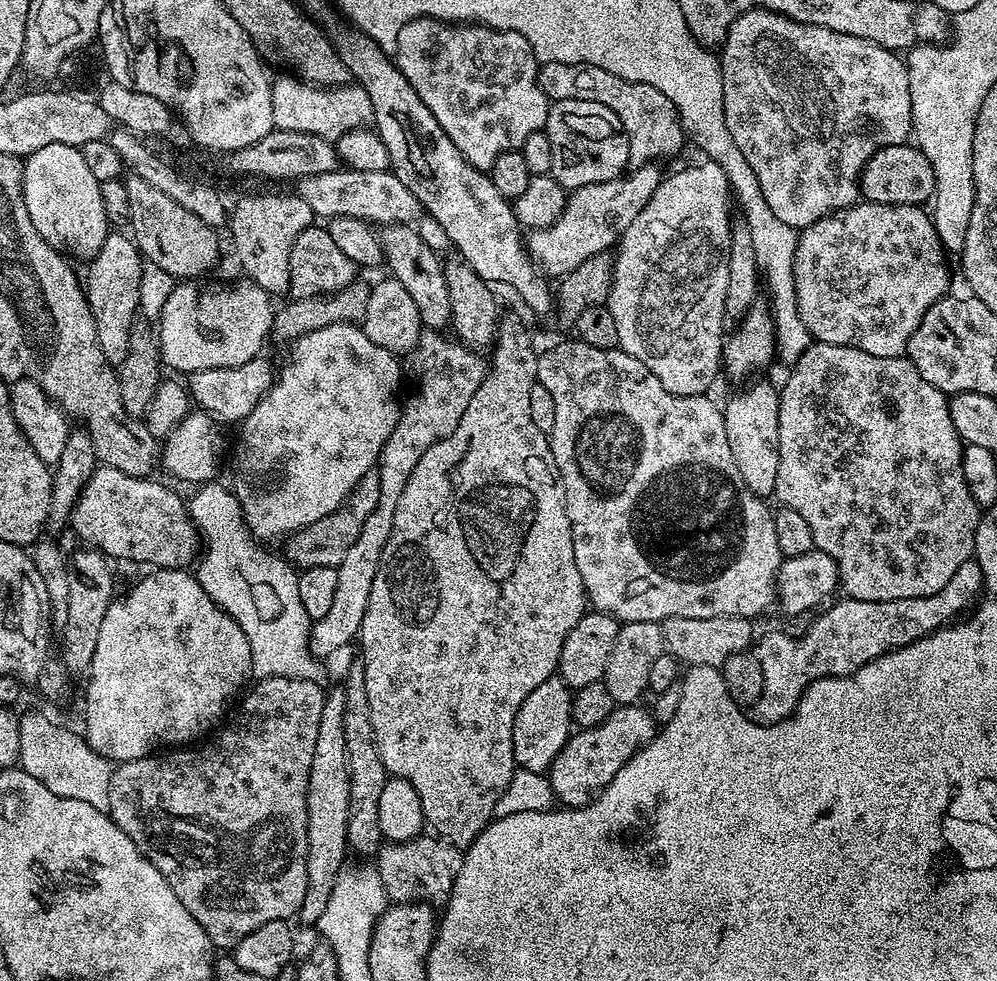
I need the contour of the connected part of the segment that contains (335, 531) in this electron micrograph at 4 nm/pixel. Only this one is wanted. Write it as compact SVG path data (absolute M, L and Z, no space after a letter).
M375 470L368 472L356 483L352 493L338 506L338 510L326 514L326 518L318 518L318 522L310 522L310 526L287 537L283 541L283 559L300 570L314 566L339 568L342 558L346 558L350 546L354 546L354 541L358 539L366 518L370 518L374 506L378 506L378 474Z

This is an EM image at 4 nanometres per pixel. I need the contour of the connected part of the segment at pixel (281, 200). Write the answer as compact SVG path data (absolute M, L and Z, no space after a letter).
M292 190L260 192L257 196L244 196L236 205L231 205L230 228L231 224L232 244L244 271L241 273L273 297L285 295L290 286L290 250L294 250L298 234L314 224L310 206Z

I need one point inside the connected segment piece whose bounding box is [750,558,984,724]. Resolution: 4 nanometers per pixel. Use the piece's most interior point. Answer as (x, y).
(848, 634)

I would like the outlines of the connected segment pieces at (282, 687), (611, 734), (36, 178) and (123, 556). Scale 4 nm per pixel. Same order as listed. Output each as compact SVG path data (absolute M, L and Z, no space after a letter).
M271 676L256 682L252 693L244 700L232 725L209 746L208 752L172 750L167 754L144 756L141 760L125 760L112 769L108 815L138 846L138 850L166 878L170 890L178 894L178 902L194 914L194 922L206 930L213 949L231 950L246 934L266 926L266 922L291 921L299 913L302 898L306 898L306 786L310 782L310 762L314 762L314 742L318 742L318 722L322 719L325 689L313 680Z
M639 703L613 707L610 718L593 728L573 731L566 746L548 767L547 778L553 797L565 808L580 808L602 791L607 784L626 766L626 762L640 748L651 742L658 731L653 713Z
M42 146L42 150L24 160L24 201L26 210L30 210L30 222L34 222L34 230L42 234L45 242L65 257L77 256L83 262L91 261L98 250L102 250L102 242L106 242L110 225L100 186L98 178L94 178L93 171L86 166L86 158L82 158L80 149L74 146Z
M103 466L97 467L93 476L88 479L86 486L82 490L82 494L78 498L78 502L72 511L72 518L70 521L71 531L76 531L86 543L96 543L101 553L105 557L111 558L113 556L116 560L137 560L140 564L152 564L153 569L157 568L182 568L187 569L189 565L197 559L198 553L202 548L202 537L196 530L196 524L192 521L191 514L188 513L188 506L185 497L180 497L178 493L172 488L167 488L164 484L159 484L156 478L149 478L147 476L131 476L130 474L122 474L122 470L114 470L113 468L105 468Z

